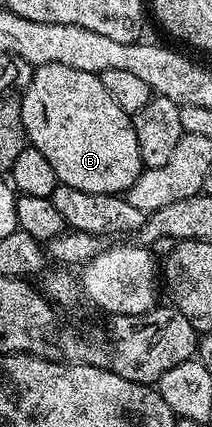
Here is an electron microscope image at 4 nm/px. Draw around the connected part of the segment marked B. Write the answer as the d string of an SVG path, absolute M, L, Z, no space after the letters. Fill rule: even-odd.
M66 64L35 67L30 84L22 96L22 124L27 145L46 156L50 168L54 168L57 183L78 188L78 192L123 195L136 183L141 170L145 169L138 152L138 136L134 132L132 115L118 108L98 74L78 72L78 68L66 68Z

